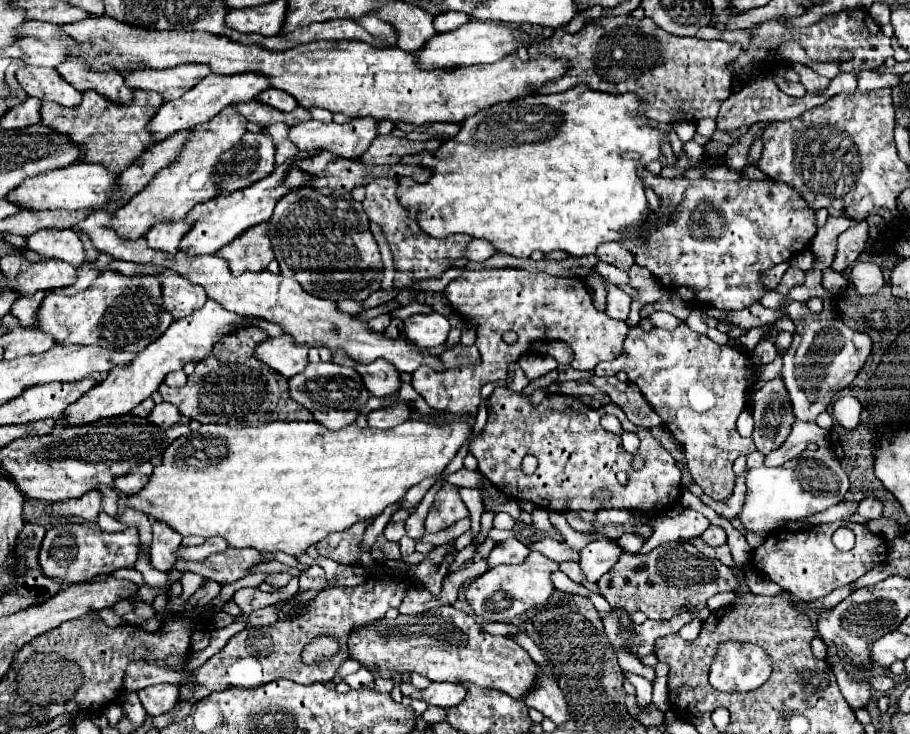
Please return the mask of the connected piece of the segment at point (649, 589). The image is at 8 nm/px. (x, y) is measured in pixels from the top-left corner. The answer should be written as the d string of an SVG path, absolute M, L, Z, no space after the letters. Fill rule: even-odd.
M668 542L648 554L624 554L616 566L598 580L600 592L612 608L628 614L644 612L648 618L664 620L678 612L698 612L706 608L706 600L716 592L736 592L738 580L732 568L720 560L702 556L688 542Z

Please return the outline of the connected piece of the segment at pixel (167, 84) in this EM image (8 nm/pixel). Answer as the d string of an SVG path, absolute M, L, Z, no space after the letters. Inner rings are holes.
M182 64L166 70L134 70L124 74L124 84L132 90L154 90L162 94L164 102L180 98L186 90L196 86L210 74L204 64Z

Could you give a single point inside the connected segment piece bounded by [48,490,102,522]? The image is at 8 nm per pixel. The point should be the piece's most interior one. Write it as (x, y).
(87, 507)

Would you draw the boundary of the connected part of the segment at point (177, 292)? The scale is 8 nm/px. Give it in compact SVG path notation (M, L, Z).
M166 270L158 274L158 278L162 286L164 310L168 310L176 320L192 314L194 310L200 310L208 300L204 294L204 288L192 284L188 278L180 274Z

